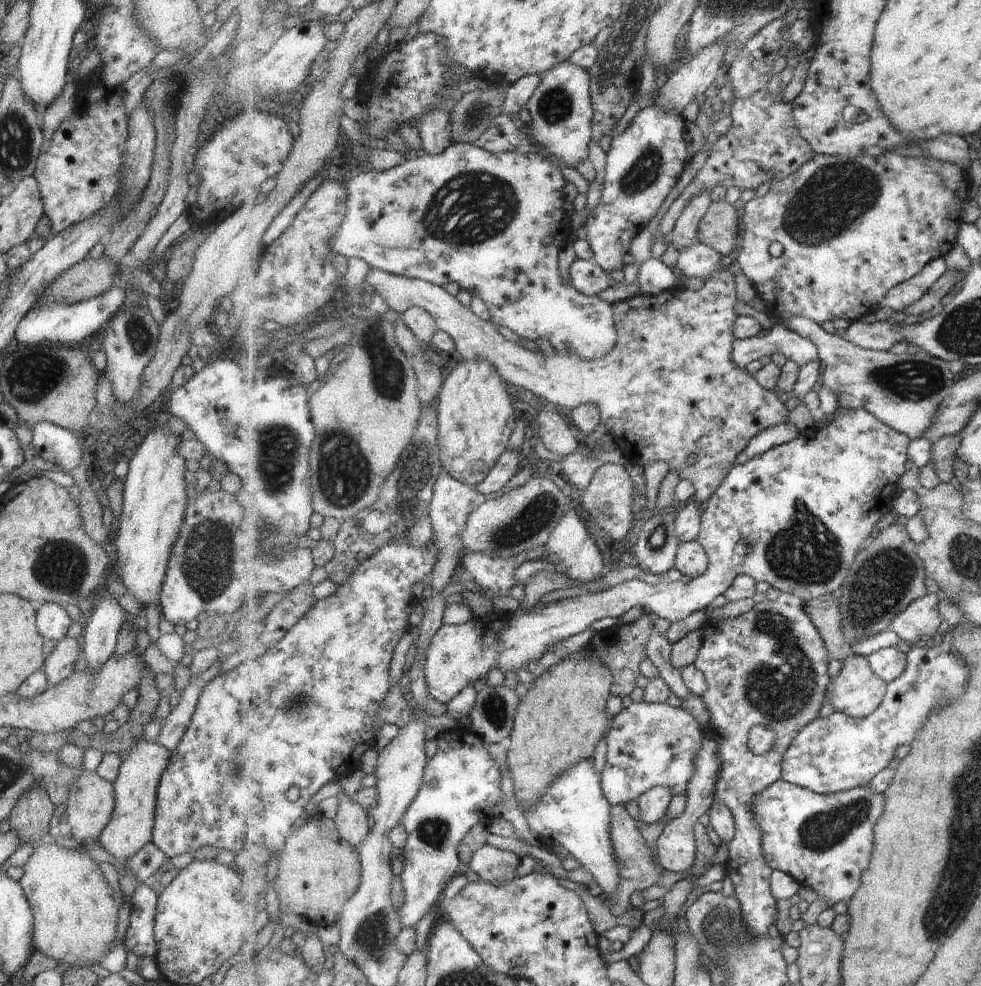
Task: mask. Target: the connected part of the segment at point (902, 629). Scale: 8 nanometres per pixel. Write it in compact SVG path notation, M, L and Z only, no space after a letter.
M929 594L915 600L904 612L893 618L889 630L911 646L929 643L937 634L939 627L946 627L944 619L939 617L937 606L939 606L937 594Z

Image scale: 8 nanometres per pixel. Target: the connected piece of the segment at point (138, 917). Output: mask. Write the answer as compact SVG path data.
M148 882L138 885L129 898L129 926L121 943L126 952L132 952L137 957L155 957L155 942L153 940L153 918L155 917L156 896L148 886Z

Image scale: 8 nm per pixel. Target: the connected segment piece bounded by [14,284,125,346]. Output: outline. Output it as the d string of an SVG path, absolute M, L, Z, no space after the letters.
M123 284L114 285L95 297L73 302L73 304L59 304L41 299L19 320L14 338L23 344L39 345L41 342L59 342L62 346L72 346L84 338L100 332L109 318L117 309L120 309L124 301Z

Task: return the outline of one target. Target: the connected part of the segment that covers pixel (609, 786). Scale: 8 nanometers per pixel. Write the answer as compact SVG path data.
M644 701L639 704L633 703L627 709L623 709L611 720L610 730L607 732L607 756L603 774L603 791L611 805L629 804L631 800L639 800L649 788L655 786L667 786L673 790L673 795L685 794L689 778L695 776L695 758L699 754L699 746L703 744L703 734L708 733L701 727L699 720L685 712L681 707L671 704L648 704Z

